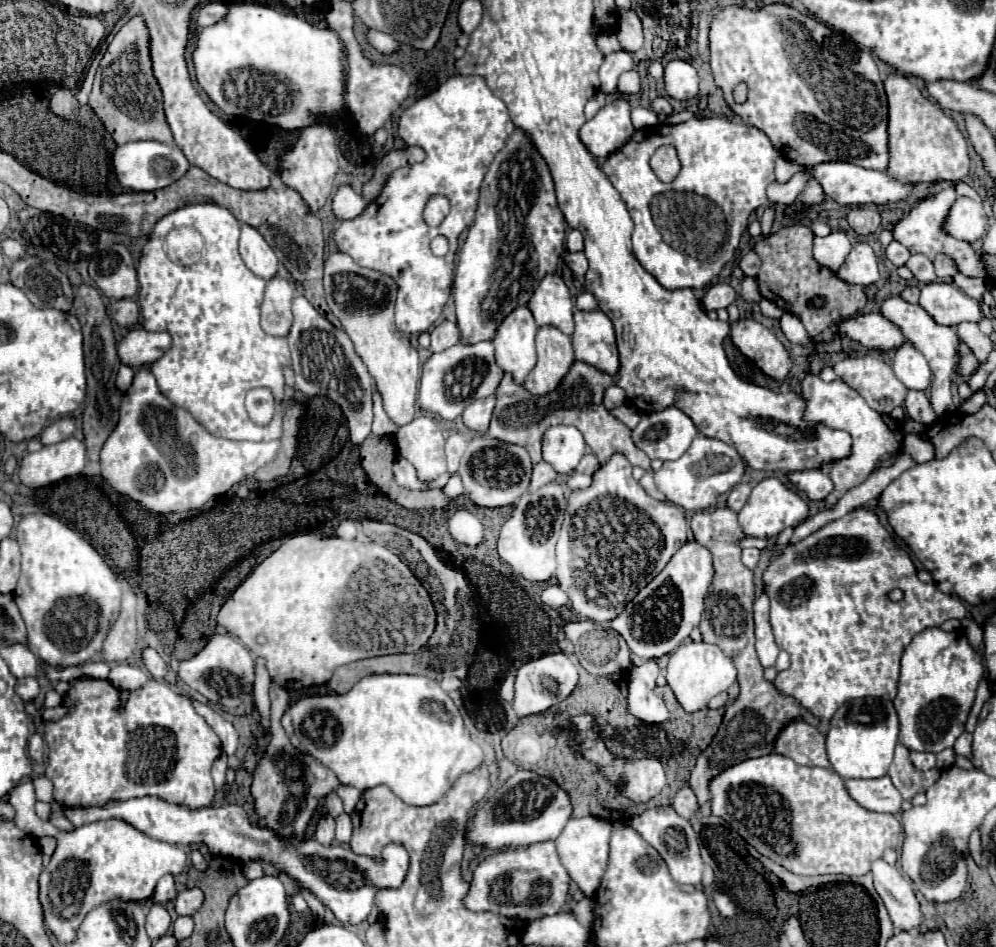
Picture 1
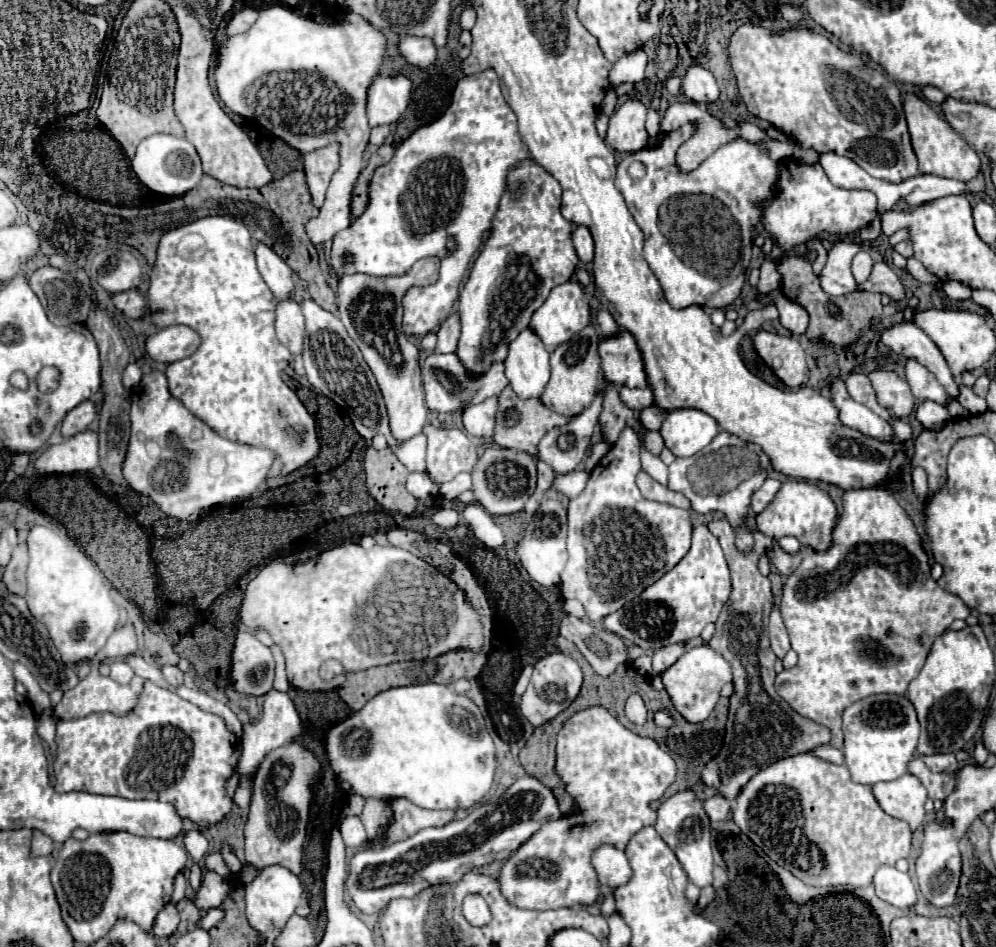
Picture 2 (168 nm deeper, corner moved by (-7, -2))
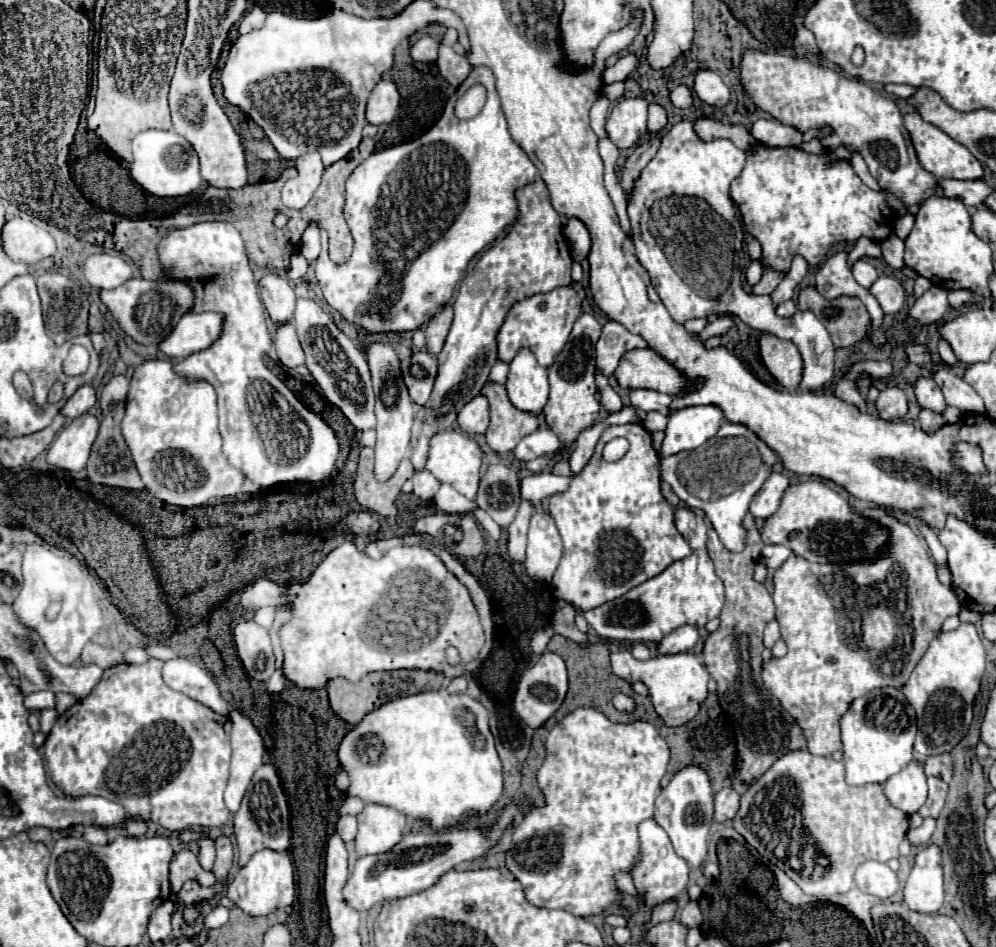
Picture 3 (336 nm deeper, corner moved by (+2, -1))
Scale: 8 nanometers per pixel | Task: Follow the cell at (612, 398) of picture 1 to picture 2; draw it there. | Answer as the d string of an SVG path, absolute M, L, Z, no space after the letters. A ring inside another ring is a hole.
M622 387L620 389L620 397L622 397L622 401L630 409L646 409L646 407L654 405L654 393L650 389L630 389L630 387Z

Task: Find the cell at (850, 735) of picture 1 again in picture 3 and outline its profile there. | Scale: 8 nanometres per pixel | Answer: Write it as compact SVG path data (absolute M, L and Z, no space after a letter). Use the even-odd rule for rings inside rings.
M879 688L851 702L849 710L841 716L843 760L847 782L863 786L871 782L885 782L913 760L913 740L917 732L915 710L905 694L897 688Z

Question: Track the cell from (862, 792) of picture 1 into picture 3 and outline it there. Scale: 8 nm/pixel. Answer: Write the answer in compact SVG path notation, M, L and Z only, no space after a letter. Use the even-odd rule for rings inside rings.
M913 760L899 774L891 776L883 784L883 794L891 802L891 806L903 810L905 814L917 812L927 798L927 782L923 764Z

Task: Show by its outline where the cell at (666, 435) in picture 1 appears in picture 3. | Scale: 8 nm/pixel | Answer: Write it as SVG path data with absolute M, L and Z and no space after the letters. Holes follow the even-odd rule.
M689 406L669 414L661 456L681 450L695 450L705 444L723 424L723 412L717 406Z

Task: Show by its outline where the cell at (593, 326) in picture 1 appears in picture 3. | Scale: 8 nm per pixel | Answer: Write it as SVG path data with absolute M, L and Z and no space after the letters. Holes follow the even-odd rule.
M649 348L629 350L623 354L613 376L621 388L647 388L671 396L677 396L693 386L667 360Z

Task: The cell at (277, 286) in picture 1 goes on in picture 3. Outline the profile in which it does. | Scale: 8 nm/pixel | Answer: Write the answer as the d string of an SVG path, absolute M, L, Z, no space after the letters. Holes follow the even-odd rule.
M283 322L283 326L277 326L273 334L273 342L277 348L277 356L285 368L297 368L305 362L293 322Z

